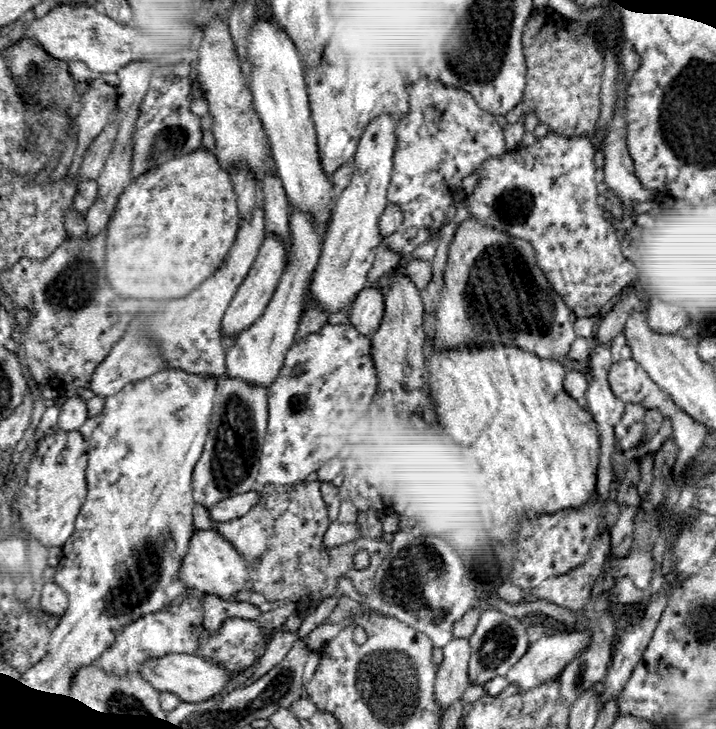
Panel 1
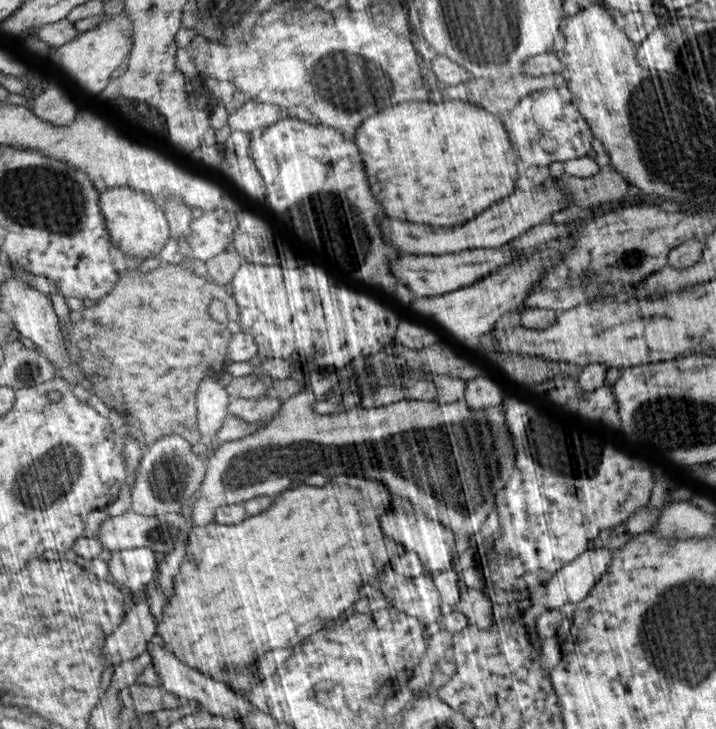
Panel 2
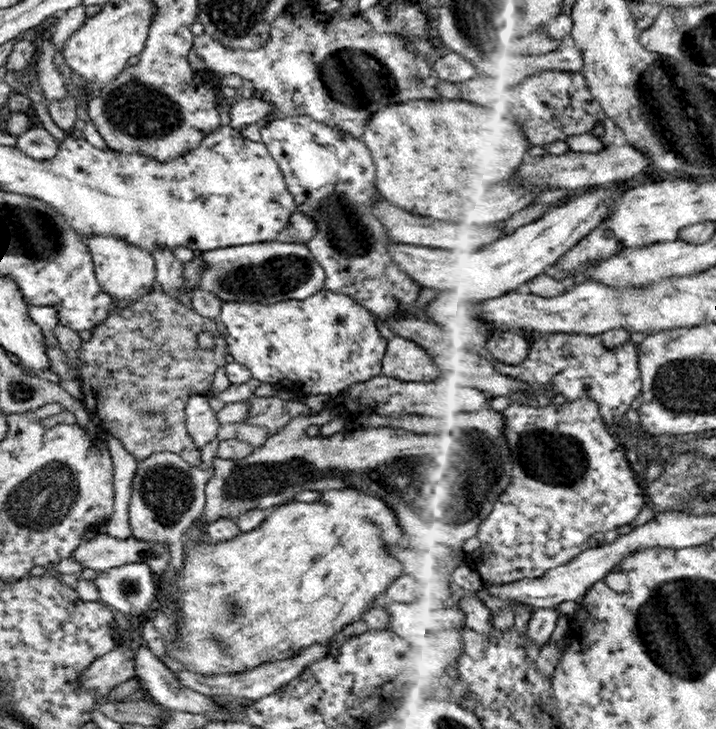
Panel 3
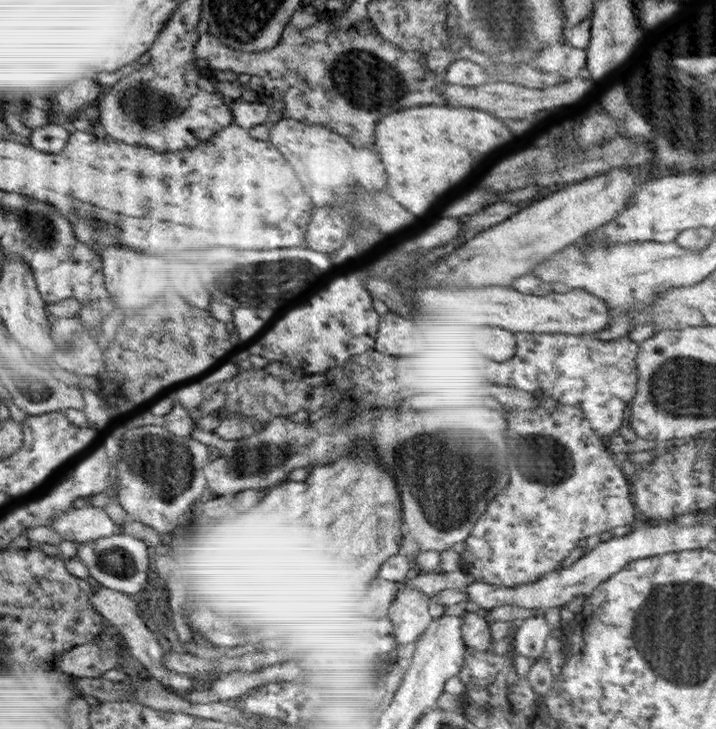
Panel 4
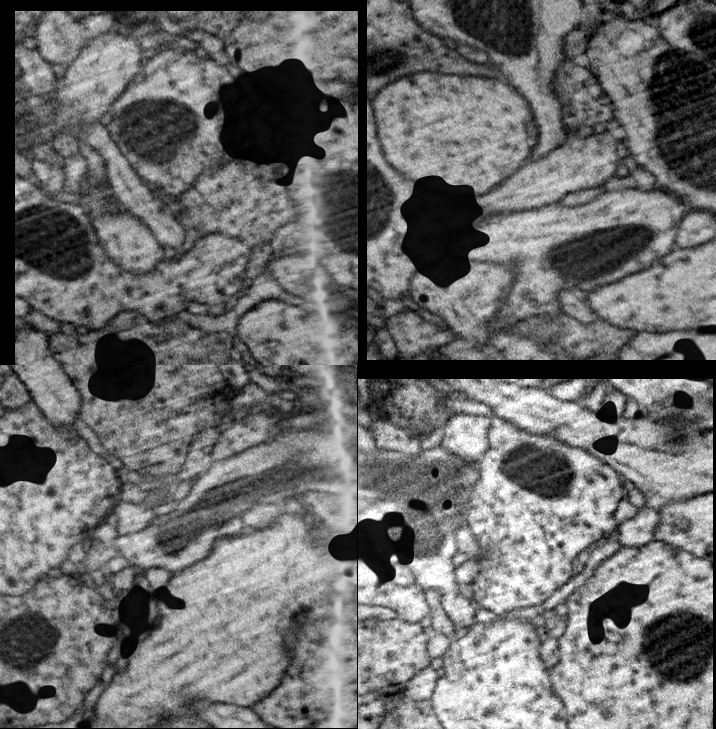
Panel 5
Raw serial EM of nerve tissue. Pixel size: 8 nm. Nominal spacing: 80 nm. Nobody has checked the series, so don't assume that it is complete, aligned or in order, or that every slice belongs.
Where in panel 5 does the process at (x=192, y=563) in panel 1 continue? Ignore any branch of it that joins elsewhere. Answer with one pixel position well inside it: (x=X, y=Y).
(x=135, y=246)

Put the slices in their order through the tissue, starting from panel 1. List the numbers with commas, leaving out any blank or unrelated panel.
1, 4, 3, 2, 5

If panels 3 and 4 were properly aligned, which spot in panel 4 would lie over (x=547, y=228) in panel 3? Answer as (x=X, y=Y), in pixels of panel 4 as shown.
(x=533, y=223)

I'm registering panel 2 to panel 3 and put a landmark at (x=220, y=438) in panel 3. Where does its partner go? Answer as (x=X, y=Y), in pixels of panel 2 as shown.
(x=227, y=419)

